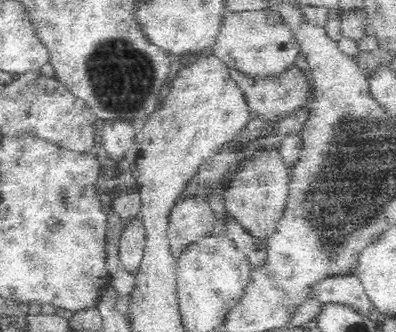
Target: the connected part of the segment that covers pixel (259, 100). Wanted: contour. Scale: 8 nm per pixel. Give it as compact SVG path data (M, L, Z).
M294 62L276 75L269 75L269 73L251 75L247 71L235 69L230 69L230 71L231 77L239 83L245 95L249 97L249 105L253 109L252 116L265 117L265 119L272 119L277 115L285 116L301 107L306 108L313 95L311 80L307 79L303 73L304 70L297 68Z

